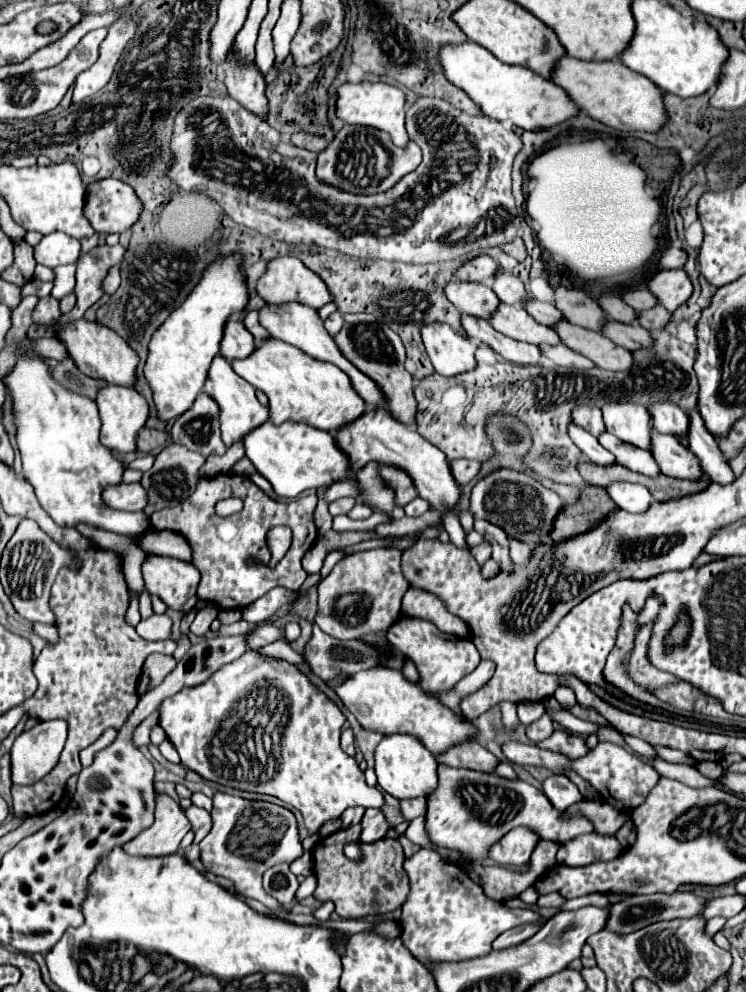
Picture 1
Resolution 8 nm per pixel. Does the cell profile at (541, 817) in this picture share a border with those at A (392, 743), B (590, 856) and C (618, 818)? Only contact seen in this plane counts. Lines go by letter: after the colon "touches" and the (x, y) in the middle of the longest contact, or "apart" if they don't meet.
A: touches (437, 782)
B: touches (577, 836)
C: touches (584, 818)

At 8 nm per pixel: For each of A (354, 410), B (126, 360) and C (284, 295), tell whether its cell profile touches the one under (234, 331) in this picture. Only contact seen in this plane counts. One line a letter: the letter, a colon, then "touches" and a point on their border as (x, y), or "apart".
A: touches (245, 356)
B: apart
C: apart

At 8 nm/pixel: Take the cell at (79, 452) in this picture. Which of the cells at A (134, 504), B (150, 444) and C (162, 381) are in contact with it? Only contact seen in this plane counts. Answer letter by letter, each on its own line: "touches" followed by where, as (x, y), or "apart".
A: touches (109, 506)
B: apart
C: apart

